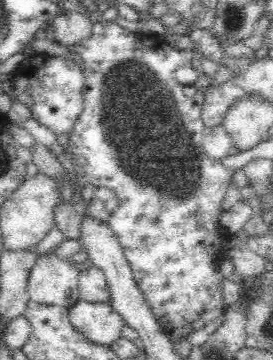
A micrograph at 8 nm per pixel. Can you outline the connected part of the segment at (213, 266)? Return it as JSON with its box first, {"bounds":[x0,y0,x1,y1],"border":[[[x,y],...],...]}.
{"bounds":[69,20,233,340],"border":[[[101,20],[99,24],[95,24],[93,34],[78,47],[69,48],[77,51],[83,58],[84,70],[82,71],[84,77],[84,88],[82,91],[83,107],[77,121],[70,129],[70,149],[73,153],[73,172],[76,178],[74,186],[81,192],[87,186],[110,188],[115,192],[117,198],[120,199],[116,210],[111,213],[111,226],[113,235],[117,241],[121,243],[125,256],[131,265],[134,272],[135,280],[139,288],[143,291],[144,297],[151,307],[151,312],[159,321],[159,324],[164,328],[164,331],[170,336],[172,340],[185,338],[190,332],[199,330],[213,320],[215,316],[219,316],[227,308],[225,297],[223,296],[223,275],[219,271],[219,264],[223,262],[227,256],[223,253],[223,242],[233,237],[231,232],[221,226],[219,216],[225,212],[223,210],[223,200],[225,194],[231,186],[231,175],[219,161],[213,161],[207,157],[202,148],[202,137],[204,132],[204,125],[200,118],[200,110],[197,110],[197,120],[163,120],[163,118],[183,118],[183,114],[189,114],[189,110],[197,104],[197,98],[189,98],[183,94],[183,88],[187,86],[177,82],[175,78],[175,71],[181,66],[191,66],[197,68],[199,77],[197,82],[204,79],[204,87],[211,85],[213,79],[207,76],[199,61],[199,55],[191,50],[179,50],[173,48],[163,42],[161,38],[153,35],[145,35],[142,32],[132,32],[127,28],[121,27],[115,23],[114,20]]]}

